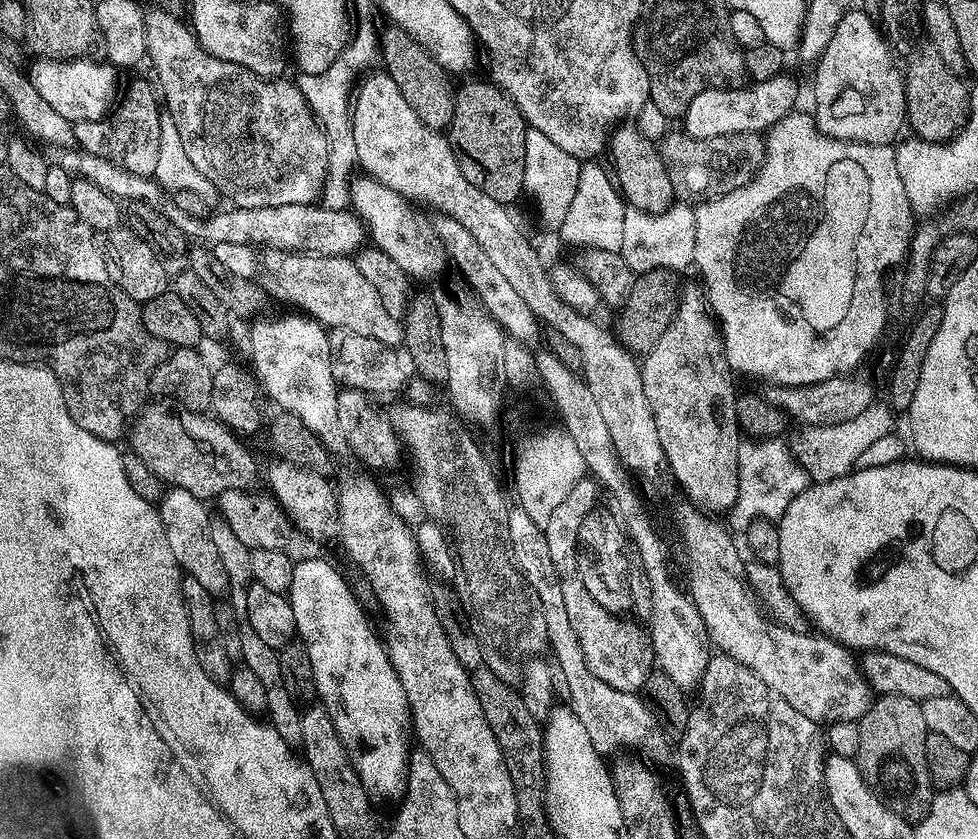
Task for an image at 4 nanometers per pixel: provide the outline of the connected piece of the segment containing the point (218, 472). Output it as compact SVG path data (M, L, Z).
M168 406L172 408L145 407L135 417L136 434L128 440L130 448L138 448L138 457L144 456L144 462L148 462L154 468L154 474L166 484L173 487L190 490L199 500L205 502L213 498L219 498L223 492L229 492L235 488L244 490L256 476L256 460L248 453L248 448L243 444L241 437L231 428L225 428L220 420L213 415L203 412L192 412L183 406Z

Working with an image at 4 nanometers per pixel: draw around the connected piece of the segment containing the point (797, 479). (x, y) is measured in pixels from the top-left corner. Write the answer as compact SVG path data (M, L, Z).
M748 438L741 439L738 450L738 478L740 489L736 504L730 510L736 515L740 528L747 530L750 522L763 518L773 522L779 521L782 514L810 486L806 470L796 461L793 449L787 448L780 438Z

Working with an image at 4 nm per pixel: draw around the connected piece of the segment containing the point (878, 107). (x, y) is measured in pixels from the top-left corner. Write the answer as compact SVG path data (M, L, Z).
M849 10L838 22L826 50L815 61L814 119L821 133L832 140L891 145L901 135L899 132L905 131L904 78L892 61L885 33L878 24L876 29L876 24L867 12Z

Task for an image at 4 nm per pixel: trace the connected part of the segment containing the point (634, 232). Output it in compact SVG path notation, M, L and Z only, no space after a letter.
M674 204L660 215L651 215L629 207L625 214L620 254L634 274L654 269L670 269L682 272L694 263L694 239L697 233L695 209L688 204Z

